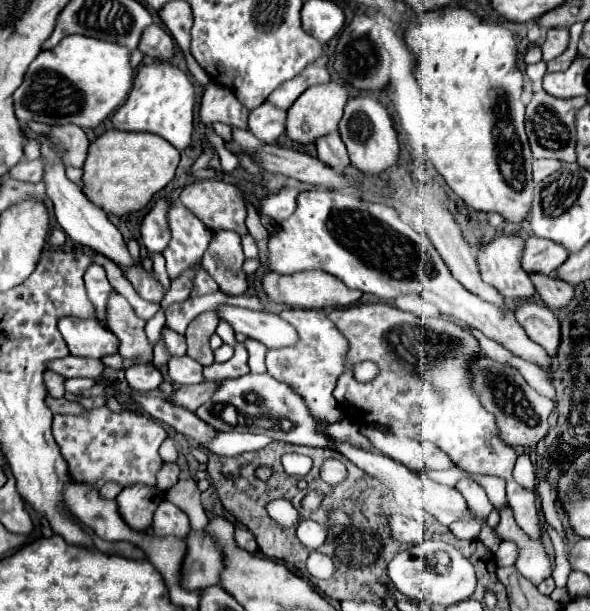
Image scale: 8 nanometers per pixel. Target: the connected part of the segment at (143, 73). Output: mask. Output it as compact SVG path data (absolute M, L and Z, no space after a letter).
M148 61L138 67L128 101L114 113L112 123L124 131L150 131L168 139L178 151L190 145L196 89L188 73L170 61Z

